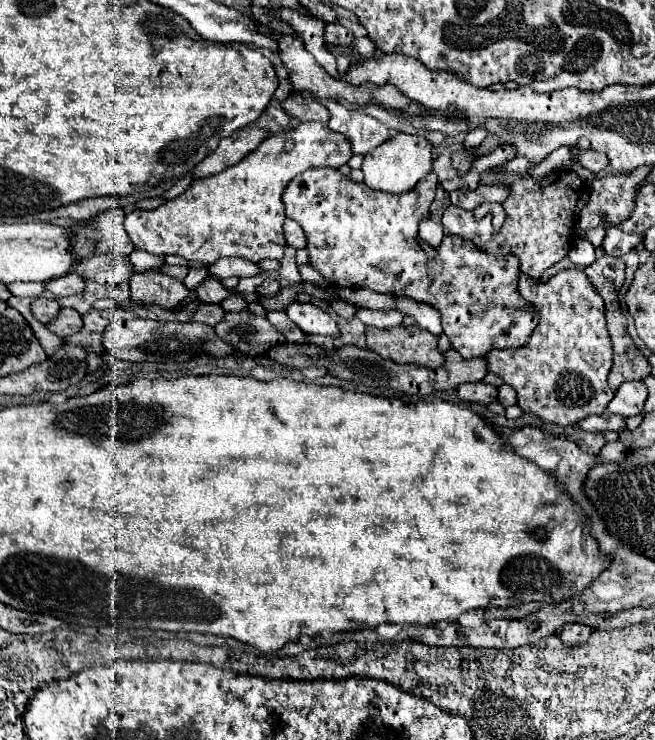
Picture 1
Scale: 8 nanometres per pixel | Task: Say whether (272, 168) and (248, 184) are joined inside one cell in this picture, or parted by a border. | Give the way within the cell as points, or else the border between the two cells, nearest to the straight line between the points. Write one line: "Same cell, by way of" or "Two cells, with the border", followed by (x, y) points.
Same cell, by way of (262, 180)

